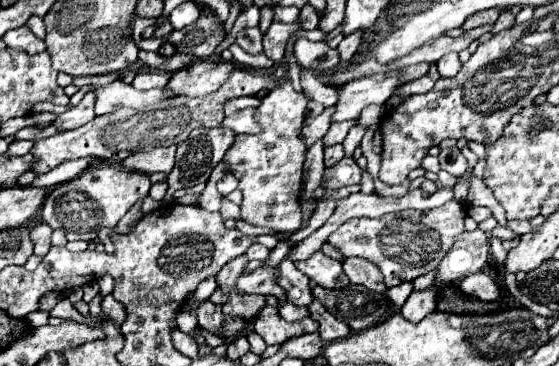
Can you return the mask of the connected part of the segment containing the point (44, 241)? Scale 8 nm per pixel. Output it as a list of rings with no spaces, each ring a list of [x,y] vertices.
[[[37,224],[33,230],[31,230],[31,240],[33,240],[33,246],[35,246],[35,254],[37,256],[45,256],[51,248],[51,228],[47,224]]]

